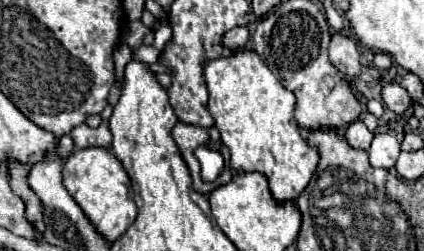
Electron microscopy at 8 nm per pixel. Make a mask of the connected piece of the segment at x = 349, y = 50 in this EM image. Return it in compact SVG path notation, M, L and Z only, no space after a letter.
M334 34L330 42L330 62L350 78L360 76L360 52L356 40L344 36L344 34Z

